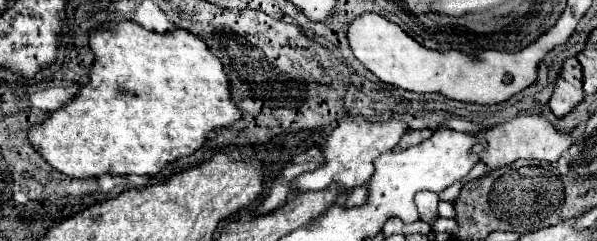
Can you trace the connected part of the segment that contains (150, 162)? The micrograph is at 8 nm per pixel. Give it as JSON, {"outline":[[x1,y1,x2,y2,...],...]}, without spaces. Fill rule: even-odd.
{"outline":[[133,21,105,23,89,39,95,53,89,85,63,109,51,113,43,125,35,125,29,131,31,145,57,171,77,179,99,175,157,175,169,163,195,153,203,147,211,131,231,127,241,119,241,109,231,101,231,83,223,63,203,41,185,29,157,33]]}

